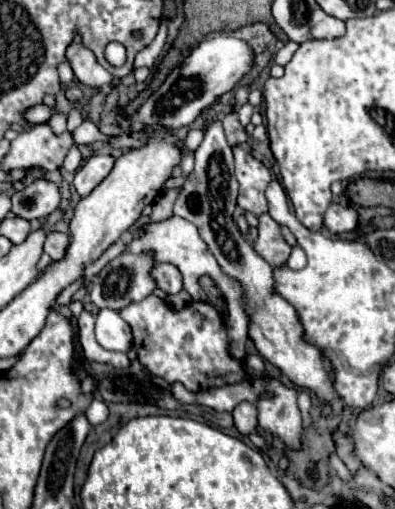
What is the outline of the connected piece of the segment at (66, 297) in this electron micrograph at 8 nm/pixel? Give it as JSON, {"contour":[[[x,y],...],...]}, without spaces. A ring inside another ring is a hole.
{"contour":[[[77,279],[77,281],[75,281],[75,283],[71,283],[69,287],[65,287],[65,289],[59,293],[59,297],[55,299],[55,303],[57,303],[57,305],[69,305],[69,303],[71,303],[73,293],[75,293],[81,285],[83,285],[83,279]]]}

